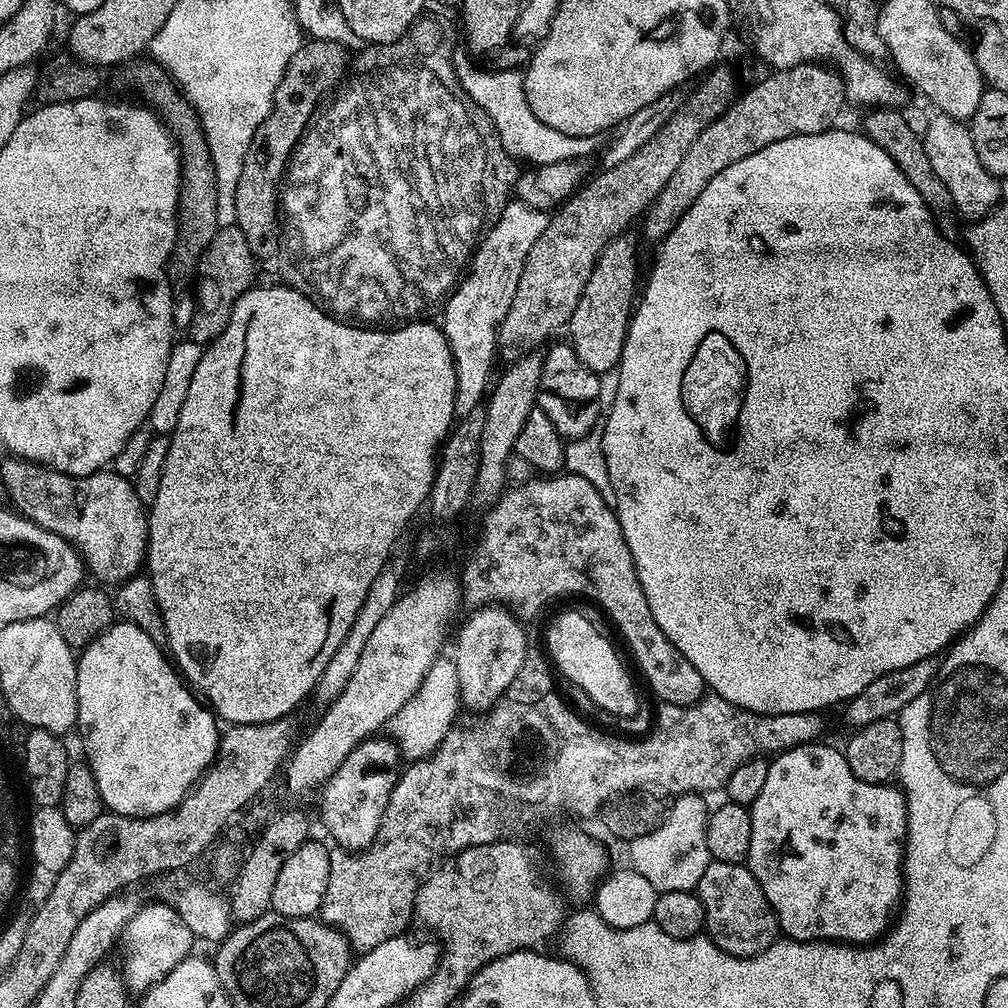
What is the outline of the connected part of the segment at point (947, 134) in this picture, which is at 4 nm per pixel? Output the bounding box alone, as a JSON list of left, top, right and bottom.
[922,114,1001,222]

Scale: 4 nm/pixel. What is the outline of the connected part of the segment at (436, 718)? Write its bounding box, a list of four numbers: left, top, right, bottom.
[390,658,462,762]

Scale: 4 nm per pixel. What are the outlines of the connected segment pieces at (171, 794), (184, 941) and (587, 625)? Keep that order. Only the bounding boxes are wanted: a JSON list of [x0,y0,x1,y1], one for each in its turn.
[[76,622,222,816],[122,902,194,993],[547,612,638,718]]

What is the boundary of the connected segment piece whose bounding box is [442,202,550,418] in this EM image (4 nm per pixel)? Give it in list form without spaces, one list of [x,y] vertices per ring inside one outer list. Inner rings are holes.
[[[519,202],[508,203],[498,222],[481,240],[466,275],[444,305],[442,331],[448,339],[456,367],[457,417],[463,418],[481,407],[489,391],[488,375],[492,372],[492,359],[498,356],[496,334],[500,331],[500,323],[506,318],[506,310],[510,310],[514,290],[518,290],[518,278],[522,274],[526,254],[530,254],[530,246],[538,242],[542,230],[546,230],[549,219],[547,211]]]

